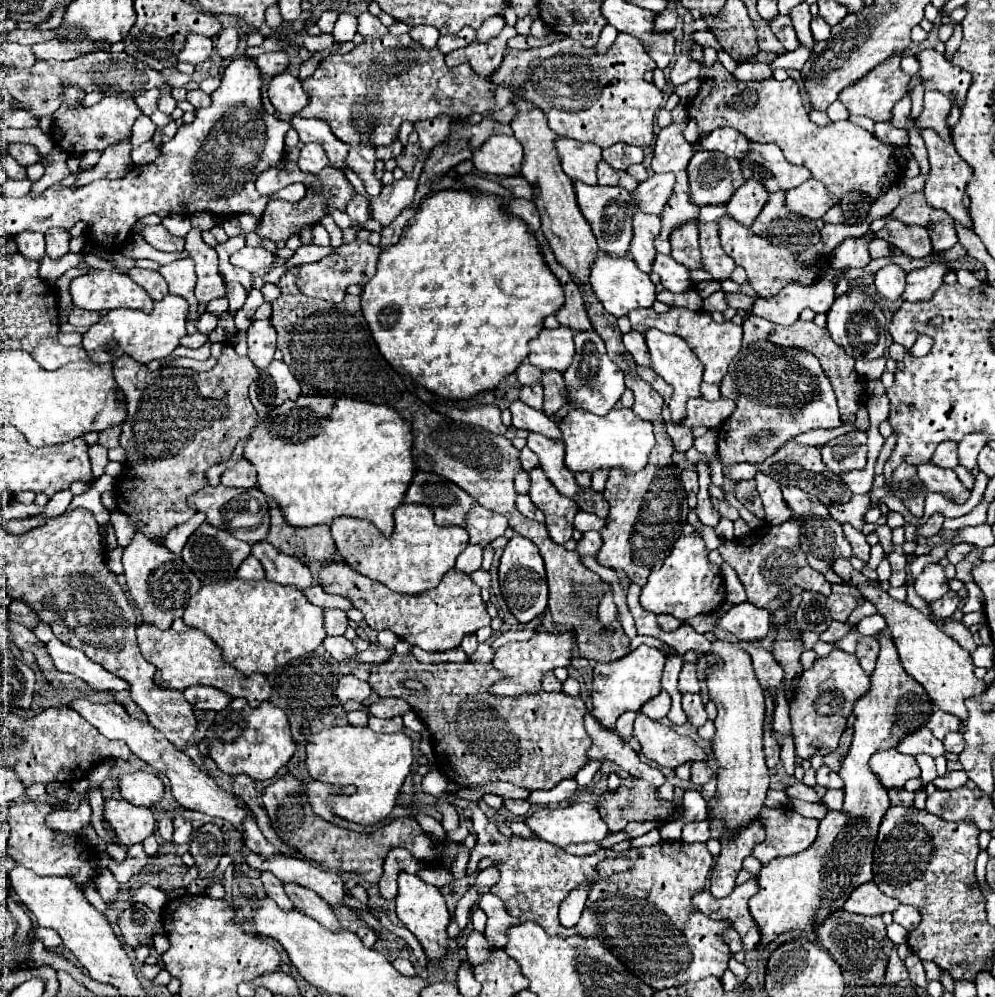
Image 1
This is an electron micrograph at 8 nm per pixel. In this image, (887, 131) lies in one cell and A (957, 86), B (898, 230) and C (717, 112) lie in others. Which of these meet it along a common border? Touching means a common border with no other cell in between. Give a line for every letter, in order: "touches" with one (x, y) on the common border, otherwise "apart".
A: apart
B: apart
C: touches (883, 142)

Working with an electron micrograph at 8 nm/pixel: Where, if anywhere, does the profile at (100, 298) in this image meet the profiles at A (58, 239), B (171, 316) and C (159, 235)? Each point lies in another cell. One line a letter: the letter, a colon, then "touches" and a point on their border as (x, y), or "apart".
A: apart
B: touches (131, 308)
C: apart

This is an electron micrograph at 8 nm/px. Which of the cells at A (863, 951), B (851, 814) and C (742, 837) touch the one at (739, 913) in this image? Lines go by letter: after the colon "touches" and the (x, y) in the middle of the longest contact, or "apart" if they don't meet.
A: apart
B: touches (751, 913)
C: touches (722, 896)

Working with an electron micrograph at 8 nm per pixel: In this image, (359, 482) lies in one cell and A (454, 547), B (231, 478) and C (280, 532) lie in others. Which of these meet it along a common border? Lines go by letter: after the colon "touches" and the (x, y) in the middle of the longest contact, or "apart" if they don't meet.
A: touches (372, 522)
B: touches (254, 469)
C: touches (287, 522)

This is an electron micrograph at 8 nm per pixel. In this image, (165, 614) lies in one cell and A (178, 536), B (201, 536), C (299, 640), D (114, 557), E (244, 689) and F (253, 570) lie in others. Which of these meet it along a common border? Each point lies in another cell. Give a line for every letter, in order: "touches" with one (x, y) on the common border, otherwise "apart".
A: touches (169, 549)
B: touches (190, 569)
C: touches (189, 599)
D: touches (121, 561)
E: touches (155, 625)
F: apart

